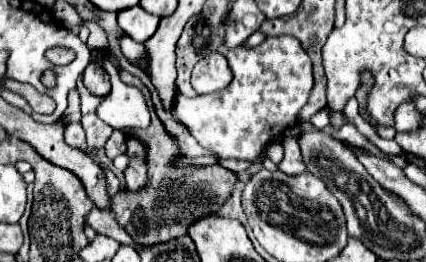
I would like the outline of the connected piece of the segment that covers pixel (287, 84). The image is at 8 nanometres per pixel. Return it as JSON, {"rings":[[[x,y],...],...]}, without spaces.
{"rings":[[[292,35],[266,39],[256,49],[230,49],[228,65],[234,73],[232,83],[216,93],[176,99],[176,115],[188,127],[194,139],[210,153],[226,159],[254,161],[262,145],[272,137],[282,135],[298,121],[298,111],[304,107],[312,89],[312,61]]]}

